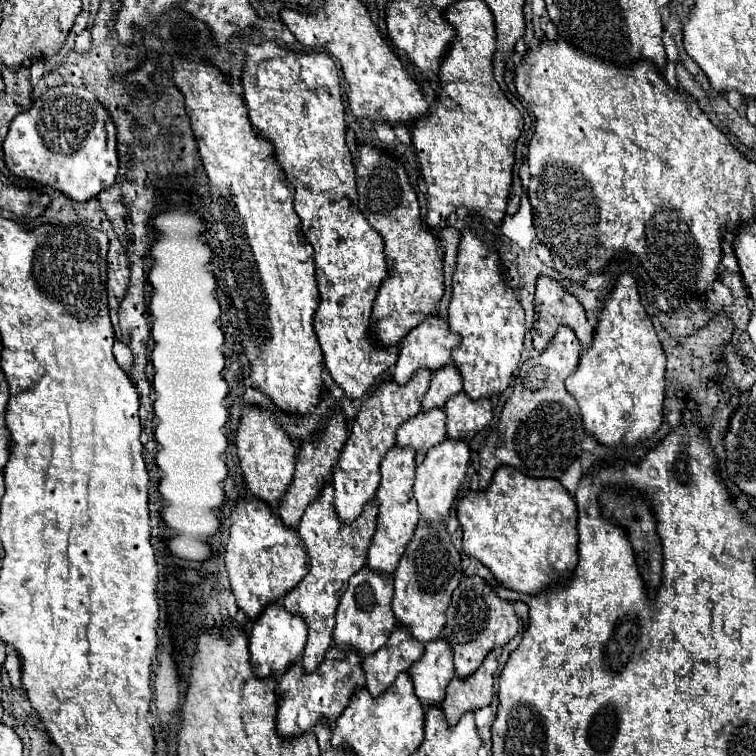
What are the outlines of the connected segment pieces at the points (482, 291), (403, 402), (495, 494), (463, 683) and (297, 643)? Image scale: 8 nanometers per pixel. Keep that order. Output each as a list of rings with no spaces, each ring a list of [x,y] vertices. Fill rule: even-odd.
[[[465,227],[461,231],[459,251],[457,251],[457,267],[453,273],[453,297],[449,303],[449,327],[451,331],[461,335],[461,343],[453,349],[453,363],[463,375],[463,391],[471,399],[501,395],[513,377],[513,371],[519,365],[519,355],[523,349],[523,335],[525,335],[525,313],[519,305],[513,289],[505,281],[503,267],[495,249],[489,249],[473,229]]]
[[[419,369],[405,385],[397,385],[395,381],[385,381],[381,383],[373,393],[371,397],[361,405],[355,421],[351,423],[351,429],[349,429],[349,439],[345,443],[345,447],[341,449],[341,455],[339,455],[339,461],[337,465],[333,467],[333,489],[335,489],[335,509],[337,509],[337,515],[343,523],[349,523],[353,519],[359,517],[359,513],[363,511],[363,505],[369,503],[379,487],[379,463],[383,459],[383,455],[393,447],[395,443],[395,431],[399,429],[399,425],[403,421],[407,421],[407,417],[415,417],[421,409],[421,399],[425,395],[425,391],[429,389],[429,381],[431,381],[431,373],[429,369]]]
[[[499,467],[491,485],[483,491],[467,491],[457,503],[457,517],[463,529],[463,551],[487,565],[501,585],[535,595],[573,573],[577,565],[577,505],[557,479],[527,477],[513,467]]]
[[[491,651],[473,675],[465,679],[461,677],[451,679],[445,699],[441,703],[451,727],[459,721],[461,715],[469,711],[477,711],[491,703],[495,671],[497,671],[497,659],[495,659],[495,653]]]
[[[281,603],[267,605],[265,611],[257,617],[251,629],[249,639],[249,653],[251,653],[251,665],[253,673],[257,677],[269,677],[269,675],[281,675],[287,671],[287,667],[301,659],[301,653],[307,643],[307,625],[305,619],[299,613],[291,613],[283,609]]]

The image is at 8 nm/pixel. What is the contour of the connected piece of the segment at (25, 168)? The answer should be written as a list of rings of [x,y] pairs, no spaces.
[[[75,85],[51,87],[33,101],[29,111],[11,121],[3,159],[15,177],[49,185],[73,201],[89,201],[115,181],[119,169],[115,125],[91,91]]]

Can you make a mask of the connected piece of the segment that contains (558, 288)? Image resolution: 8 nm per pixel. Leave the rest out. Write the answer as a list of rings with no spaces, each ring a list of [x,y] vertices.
[[[539,275],[537,277],[537,285],[535,285],[535,321],[533,321],[533,347],[537,351],[543,351],[547,347],[547,343],[553,339],[553,335],[557,333],[559,325],[569,325],[577,339],[581,341],[581,347],[589,347],[591,339],[593,339],[593,327],[587,321],[585,309],[583,305],[567,291],[563,289],[563,285],[547,275]]]

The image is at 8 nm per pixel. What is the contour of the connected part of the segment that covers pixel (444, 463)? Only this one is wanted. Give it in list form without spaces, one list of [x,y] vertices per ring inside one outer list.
[[[445,439],[441,441],[439,445],[431,447],[423,459],[423,463],[417,467],[417,475],[415,475],[415,485],[413,485],[413,491],[415,491],[415,499],[419,503],[419,513],[421,513],[421,519],[425,521],[441,521],[453,501],[457,499],[457,493],[459,493],[459,487],[465,479],[465,473],[467,473],[467,463],[469,463],[469,445],[465,439]]]

